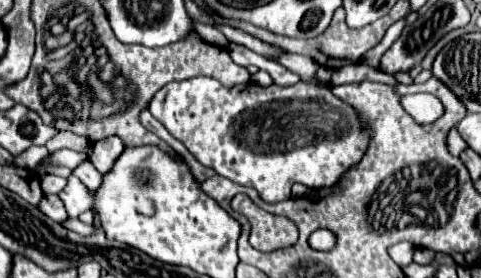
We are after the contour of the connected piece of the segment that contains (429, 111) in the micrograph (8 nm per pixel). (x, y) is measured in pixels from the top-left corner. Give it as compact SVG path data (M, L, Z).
M411 94L401 98L401 106L419 124L431 124L443 114L443 104L433 94Z

